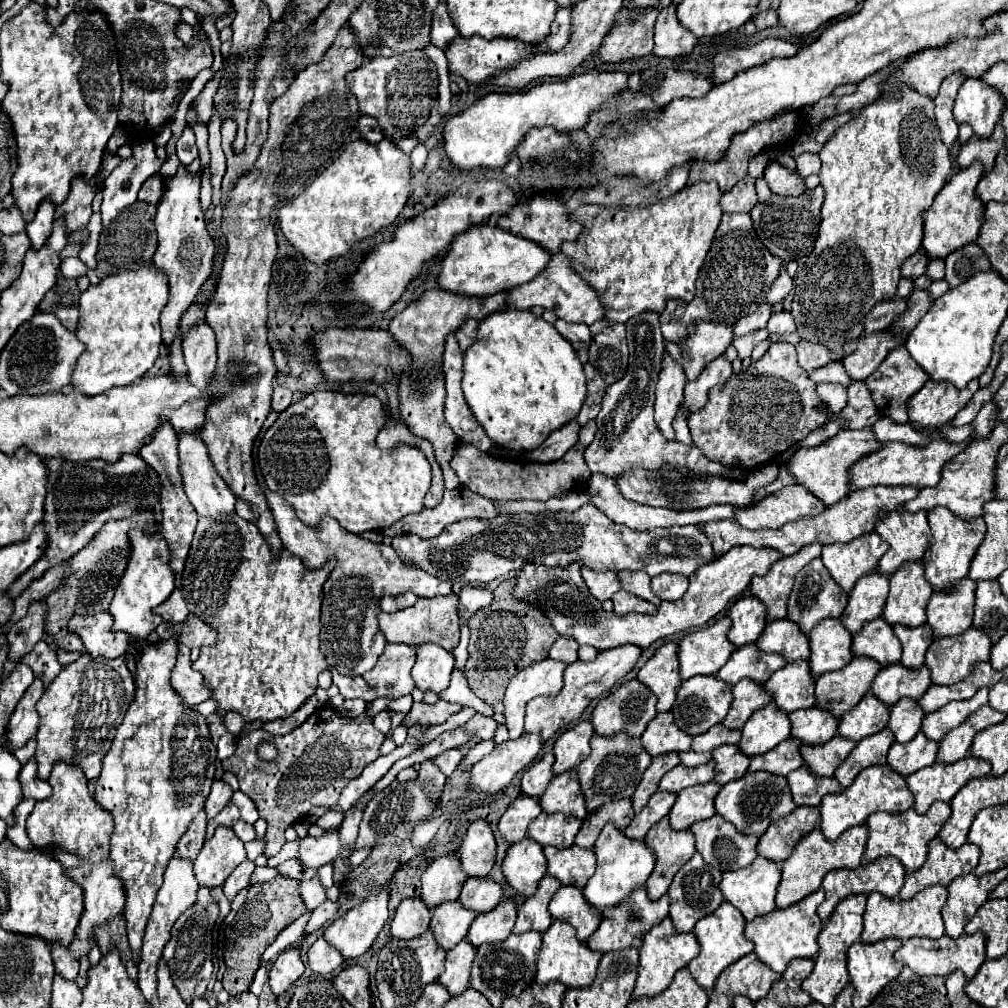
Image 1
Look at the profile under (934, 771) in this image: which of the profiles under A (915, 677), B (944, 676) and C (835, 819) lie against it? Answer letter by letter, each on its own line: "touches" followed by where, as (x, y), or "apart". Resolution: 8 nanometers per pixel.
A: apart
B: apart
C: touches (910, 792)

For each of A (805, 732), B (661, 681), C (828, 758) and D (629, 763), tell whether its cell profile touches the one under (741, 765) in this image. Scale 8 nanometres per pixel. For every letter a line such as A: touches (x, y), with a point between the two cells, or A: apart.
A: apart
B: apart
C: apart
D: apart

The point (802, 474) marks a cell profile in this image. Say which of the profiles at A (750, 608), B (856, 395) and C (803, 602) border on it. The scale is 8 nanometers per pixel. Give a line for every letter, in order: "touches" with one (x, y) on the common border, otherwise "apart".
A: apart
B: touches (857, 429)
C: apart

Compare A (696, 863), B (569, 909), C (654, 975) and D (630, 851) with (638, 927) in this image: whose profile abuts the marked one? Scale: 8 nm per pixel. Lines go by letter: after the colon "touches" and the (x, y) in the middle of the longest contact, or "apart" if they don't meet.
A: touches (669, 904)
B: touches (596, 928)
C: touches (649, 930)
D: touches (623, 901)

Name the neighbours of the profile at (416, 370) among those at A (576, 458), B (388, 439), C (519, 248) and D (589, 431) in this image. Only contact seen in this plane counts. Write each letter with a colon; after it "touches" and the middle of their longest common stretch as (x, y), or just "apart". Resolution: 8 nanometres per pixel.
A: touches (451, 465)
B: touches (423, 438)
C: touches (471, 295)
D: apart

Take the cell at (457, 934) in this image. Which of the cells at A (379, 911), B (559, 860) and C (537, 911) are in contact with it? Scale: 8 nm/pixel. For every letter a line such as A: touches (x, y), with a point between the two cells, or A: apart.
A: apart
B: apart
C: apart

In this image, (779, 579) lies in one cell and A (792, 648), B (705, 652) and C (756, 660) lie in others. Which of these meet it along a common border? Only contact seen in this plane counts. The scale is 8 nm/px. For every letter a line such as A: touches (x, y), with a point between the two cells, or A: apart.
A: touches (776, 620)
B: apart
C: apart

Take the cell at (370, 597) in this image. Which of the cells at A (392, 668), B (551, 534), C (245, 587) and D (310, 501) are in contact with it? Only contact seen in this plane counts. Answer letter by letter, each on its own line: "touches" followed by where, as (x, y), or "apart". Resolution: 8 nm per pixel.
A: touches (376, 660)
B: touches (418, 566)
C: touches (309, 567)
D: touches (319, 521)

